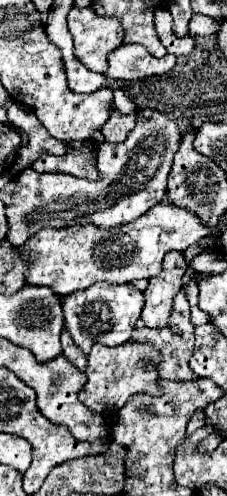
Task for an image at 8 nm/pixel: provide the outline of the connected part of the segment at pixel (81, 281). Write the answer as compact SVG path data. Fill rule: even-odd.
M157 204L131 224L109 230L97 228L93 224L43 228L23 246L25 258L29 260L27 284L47 286L55 294L67 296L75 290L89 288L95 282L127 284L135 278L153 278L161 272L161 260L165 252L185 252L191 244L197 244L209 234L211 230L203 226L201 220L189 210L163 204Z

